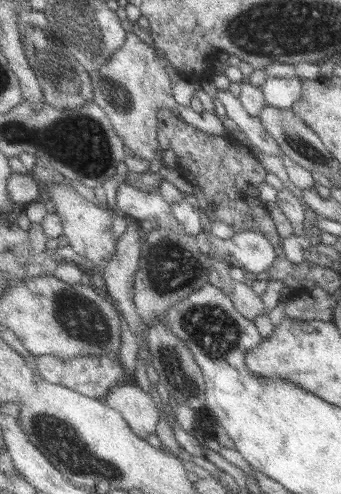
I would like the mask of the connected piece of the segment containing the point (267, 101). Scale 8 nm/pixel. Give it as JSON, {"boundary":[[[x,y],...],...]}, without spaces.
{"boundary":[[[265,77],[258,88],[265,105],[288,110],[301,95],[301,80],[295,78]]]}

